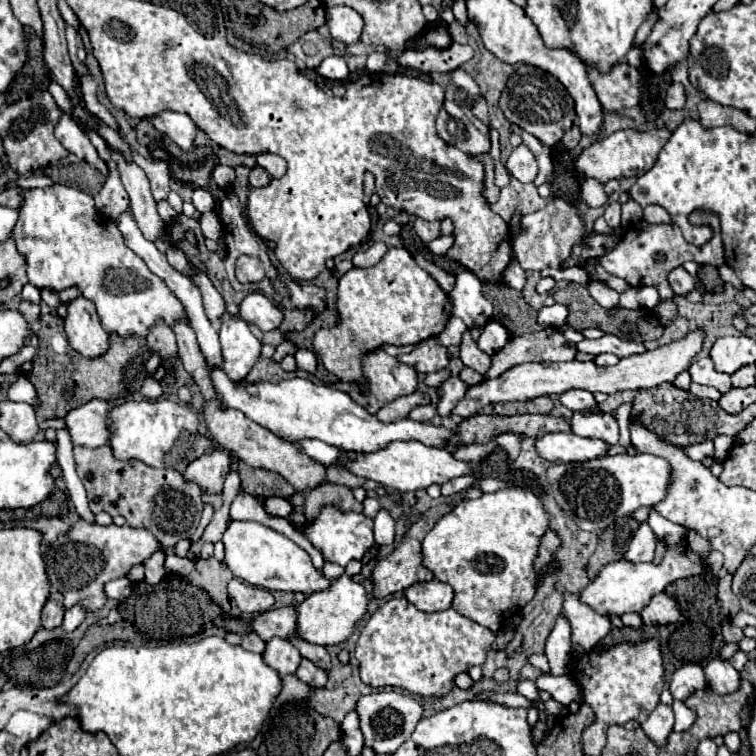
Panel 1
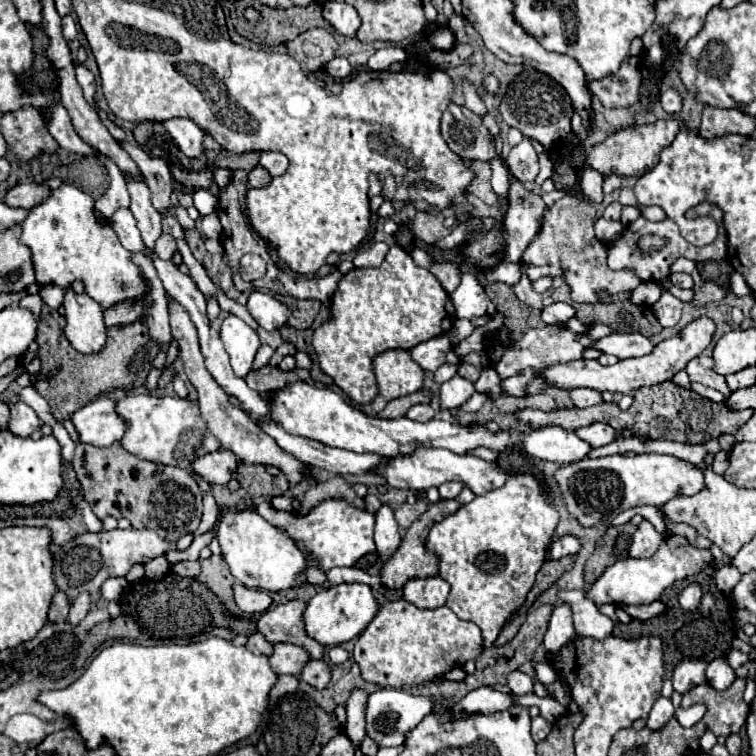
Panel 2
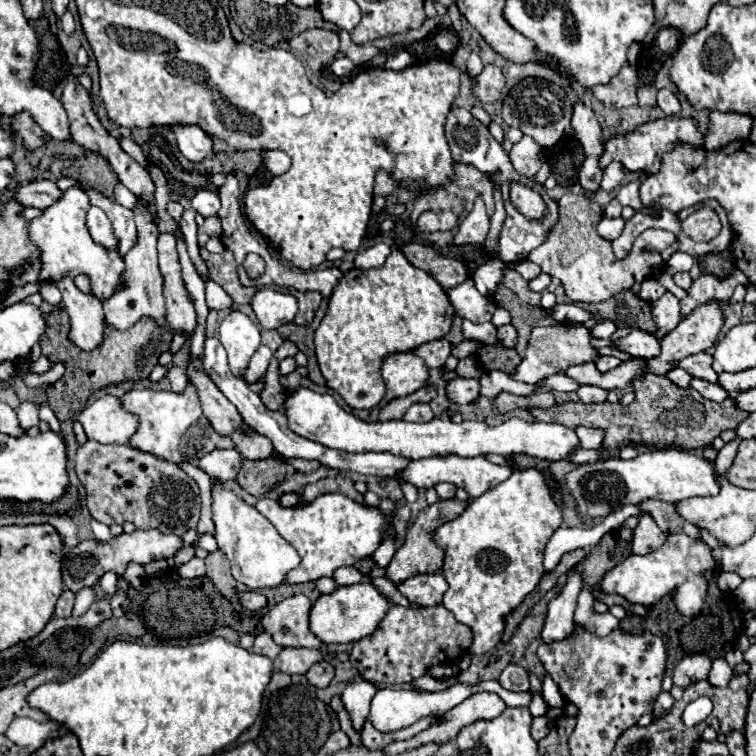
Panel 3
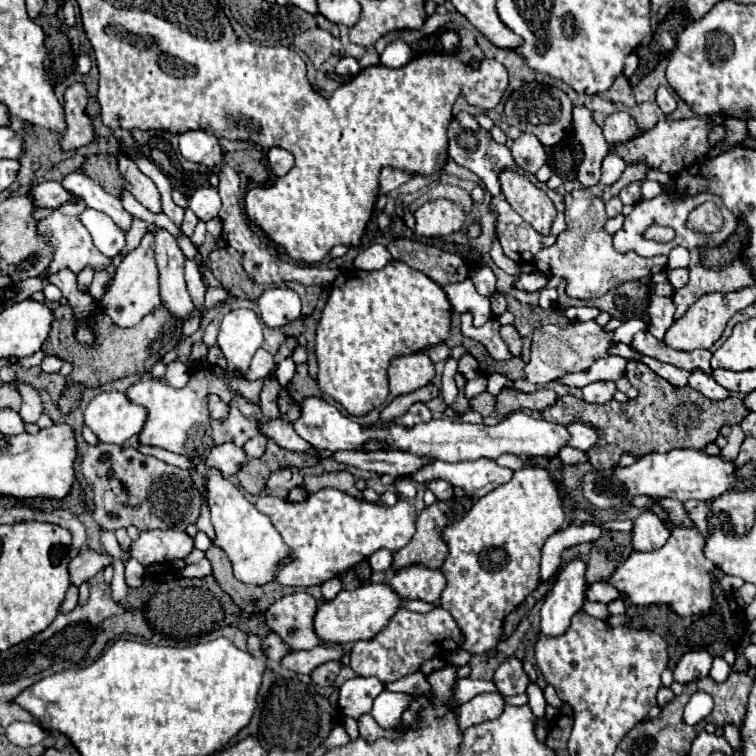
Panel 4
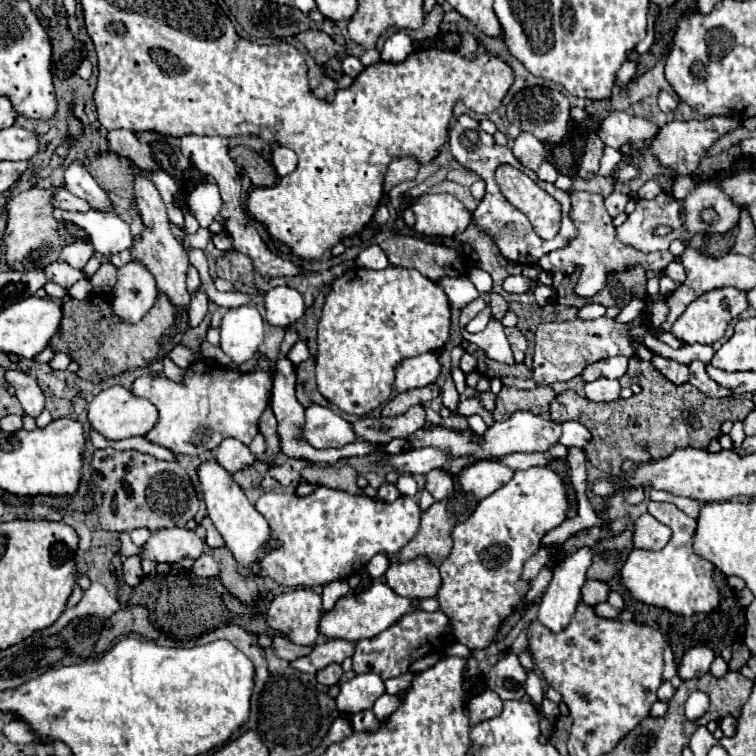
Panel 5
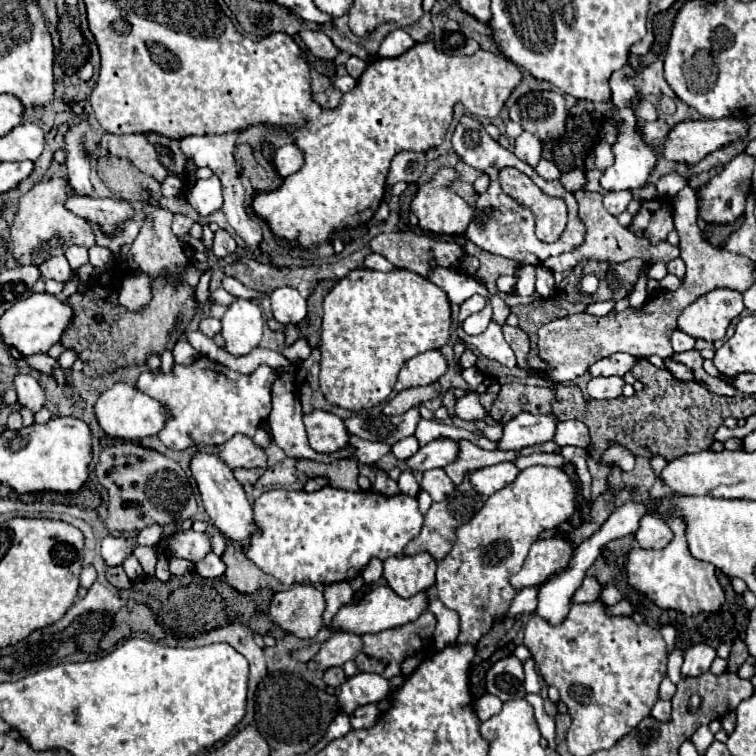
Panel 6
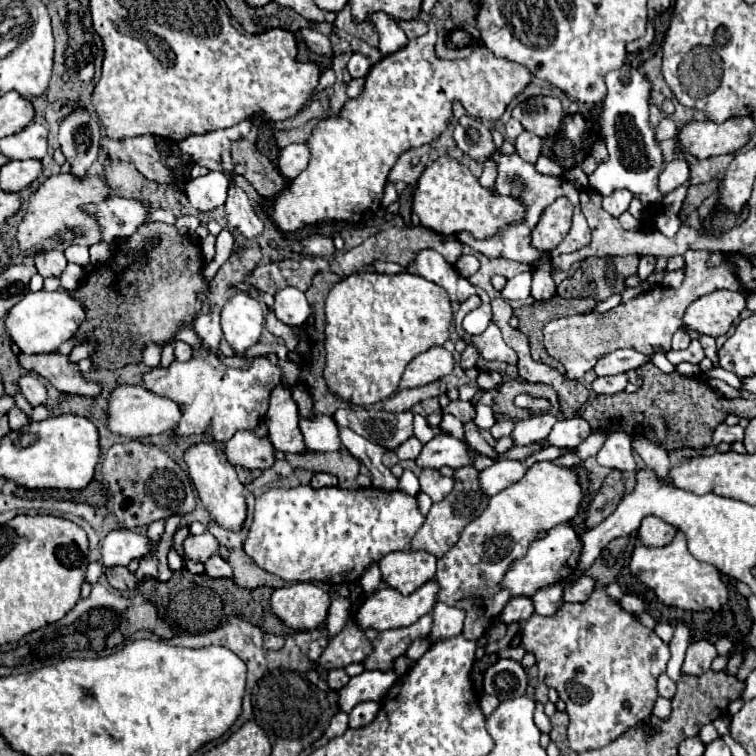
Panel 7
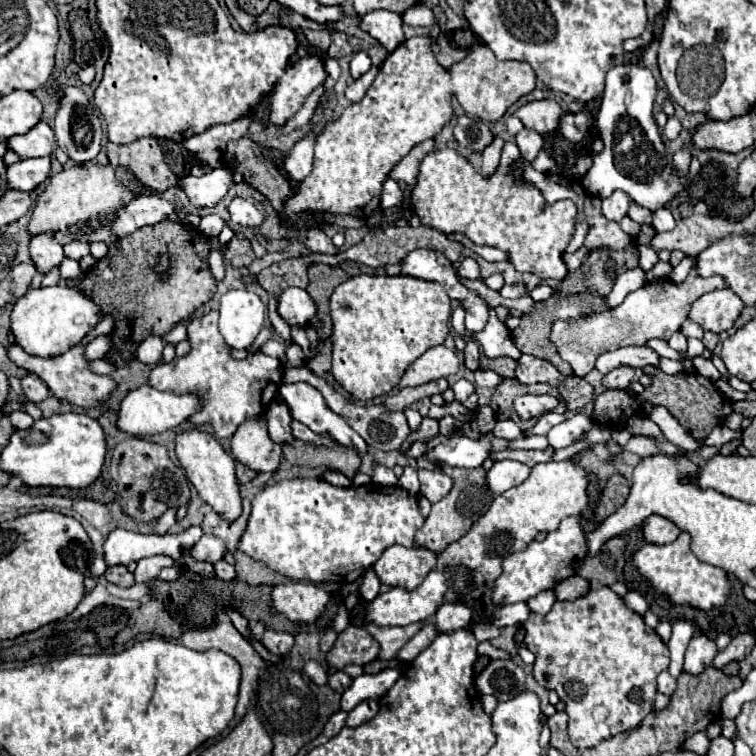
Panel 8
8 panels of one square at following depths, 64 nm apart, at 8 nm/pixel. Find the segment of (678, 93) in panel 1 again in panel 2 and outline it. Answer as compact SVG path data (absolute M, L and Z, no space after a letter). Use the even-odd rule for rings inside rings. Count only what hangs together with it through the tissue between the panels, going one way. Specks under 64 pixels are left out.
M666 90L662 96L660 96L660 102L664 106L664 110L668 114L674 114L674 112L680 112L682 110L682 98L676 90Z

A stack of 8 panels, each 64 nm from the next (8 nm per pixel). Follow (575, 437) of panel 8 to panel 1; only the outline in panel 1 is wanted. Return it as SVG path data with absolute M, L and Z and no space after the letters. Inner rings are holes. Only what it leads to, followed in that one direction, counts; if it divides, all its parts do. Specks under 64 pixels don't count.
M580 410L572 414L572 432L584 438L600 438L610 444L618 444L618 422L614 414L598 410Z

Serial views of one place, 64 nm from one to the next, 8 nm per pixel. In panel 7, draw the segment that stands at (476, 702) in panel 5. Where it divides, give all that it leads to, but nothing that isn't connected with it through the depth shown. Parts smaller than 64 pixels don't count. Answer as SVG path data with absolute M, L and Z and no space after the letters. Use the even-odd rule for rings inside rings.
M484 694L484 696L480 698L480 710L482 710L482 714L484 714L486 718L494 712L494 708L498 708L498 704L500 704L500 700L498 700L496 696Z

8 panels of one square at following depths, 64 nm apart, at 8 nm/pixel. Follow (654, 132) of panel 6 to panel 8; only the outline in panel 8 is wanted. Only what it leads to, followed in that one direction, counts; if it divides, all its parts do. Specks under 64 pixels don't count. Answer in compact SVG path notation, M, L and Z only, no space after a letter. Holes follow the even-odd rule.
M668 118L666 126L662 128L662 138L664 138L664 140L674 140L674 138L680 134L680 130L682 130L680 122L678 122L676 118Z

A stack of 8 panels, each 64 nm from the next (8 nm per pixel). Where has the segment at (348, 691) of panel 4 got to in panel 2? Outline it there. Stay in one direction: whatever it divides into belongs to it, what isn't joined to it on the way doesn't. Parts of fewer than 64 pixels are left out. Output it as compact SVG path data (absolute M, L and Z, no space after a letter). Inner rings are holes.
M354 690L350 694L350 700L346 704L346 726L344 726L344 734L348 736L348 740L354 746L360 746L366 730L364 730L364 708L366 708L366 700L368 694L364 690Z

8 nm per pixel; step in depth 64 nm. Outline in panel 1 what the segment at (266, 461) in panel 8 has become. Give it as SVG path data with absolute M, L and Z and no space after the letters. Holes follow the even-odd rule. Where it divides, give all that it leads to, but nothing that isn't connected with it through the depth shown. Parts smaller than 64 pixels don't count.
M212 450L210 454L200 456L190 462L182 472L186 480L196 482L206 494L220 494L226 474L230 472L230 458L226 450Z

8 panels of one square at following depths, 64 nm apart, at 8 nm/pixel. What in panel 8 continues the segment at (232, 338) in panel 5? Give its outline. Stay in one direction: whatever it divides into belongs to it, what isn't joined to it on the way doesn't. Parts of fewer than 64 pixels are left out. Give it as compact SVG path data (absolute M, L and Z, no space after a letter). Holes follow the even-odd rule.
M230 290L220 300L220 332L228 346L248 348L266 320L266 304L248 290Z

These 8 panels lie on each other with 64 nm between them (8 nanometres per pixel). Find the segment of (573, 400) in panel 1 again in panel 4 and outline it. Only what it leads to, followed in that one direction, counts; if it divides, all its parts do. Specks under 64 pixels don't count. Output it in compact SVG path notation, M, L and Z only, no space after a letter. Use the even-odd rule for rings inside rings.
M592 382L588 386L582 388L582 398L586 402L596 402L596 404L604 404L610 402L612 396L616 392L616 384L614 382Z

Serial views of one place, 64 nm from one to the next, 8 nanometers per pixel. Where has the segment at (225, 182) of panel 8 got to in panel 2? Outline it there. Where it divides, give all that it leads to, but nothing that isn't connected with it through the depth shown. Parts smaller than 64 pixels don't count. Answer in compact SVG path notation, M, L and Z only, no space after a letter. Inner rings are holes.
M196 190L194 194L194 206L200 214L212 214L218 210L218 198L214 194L210 194L208 190Z

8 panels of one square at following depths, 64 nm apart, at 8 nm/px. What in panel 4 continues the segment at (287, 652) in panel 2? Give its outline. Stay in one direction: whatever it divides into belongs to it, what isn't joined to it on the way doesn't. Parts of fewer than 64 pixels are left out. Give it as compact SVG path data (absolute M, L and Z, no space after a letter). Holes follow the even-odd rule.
M324 644L312 648L312 650L296 650L286 654L280 664L286 670L298 672L298 674L310 674L316 666L330 662L330 660L340 660L342 658L342 650L340 648L326 648Z

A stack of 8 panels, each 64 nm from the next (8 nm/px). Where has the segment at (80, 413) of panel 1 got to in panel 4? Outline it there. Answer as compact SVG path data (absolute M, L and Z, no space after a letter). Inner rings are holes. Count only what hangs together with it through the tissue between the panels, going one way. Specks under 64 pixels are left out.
M102 392L84 410L84 424L100 442L124 444L146 422L146 410L132 404L122 392Z

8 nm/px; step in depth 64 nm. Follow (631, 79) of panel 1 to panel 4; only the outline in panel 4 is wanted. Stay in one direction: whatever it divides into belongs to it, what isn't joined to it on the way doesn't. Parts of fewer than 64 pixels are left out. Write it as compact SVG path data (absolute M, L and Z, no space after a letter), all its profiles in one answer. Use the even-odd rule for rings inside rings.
M620 74L620 76L614 80L614 84L612 84L610 90L598 92L598 96L604 98L604 100L608 100L608 102L614 102L614 104L636 106L636 100L634 100L634 96L632 96L630 80L628 80L628 76L624 76L624 74Z

